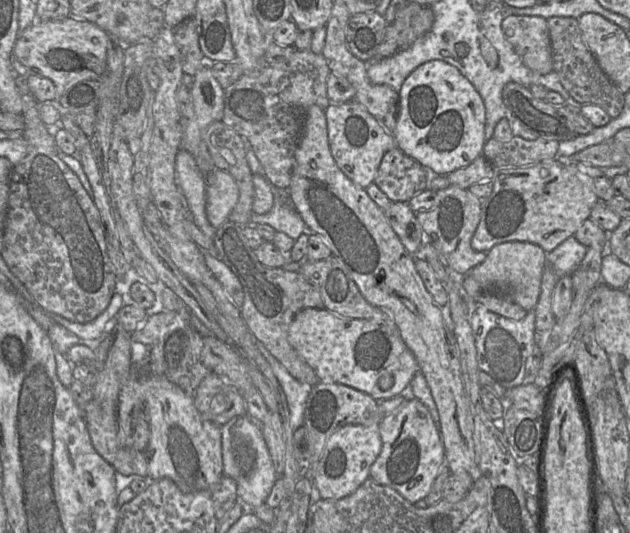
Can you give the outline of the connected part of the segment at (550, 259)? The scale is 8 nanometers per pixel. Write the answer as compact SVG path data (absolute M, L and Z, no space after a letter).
M569 237L554 250L547 253L547 263L560 278L571 275L579 269L583 261L587 247L581 244L575 237Z

